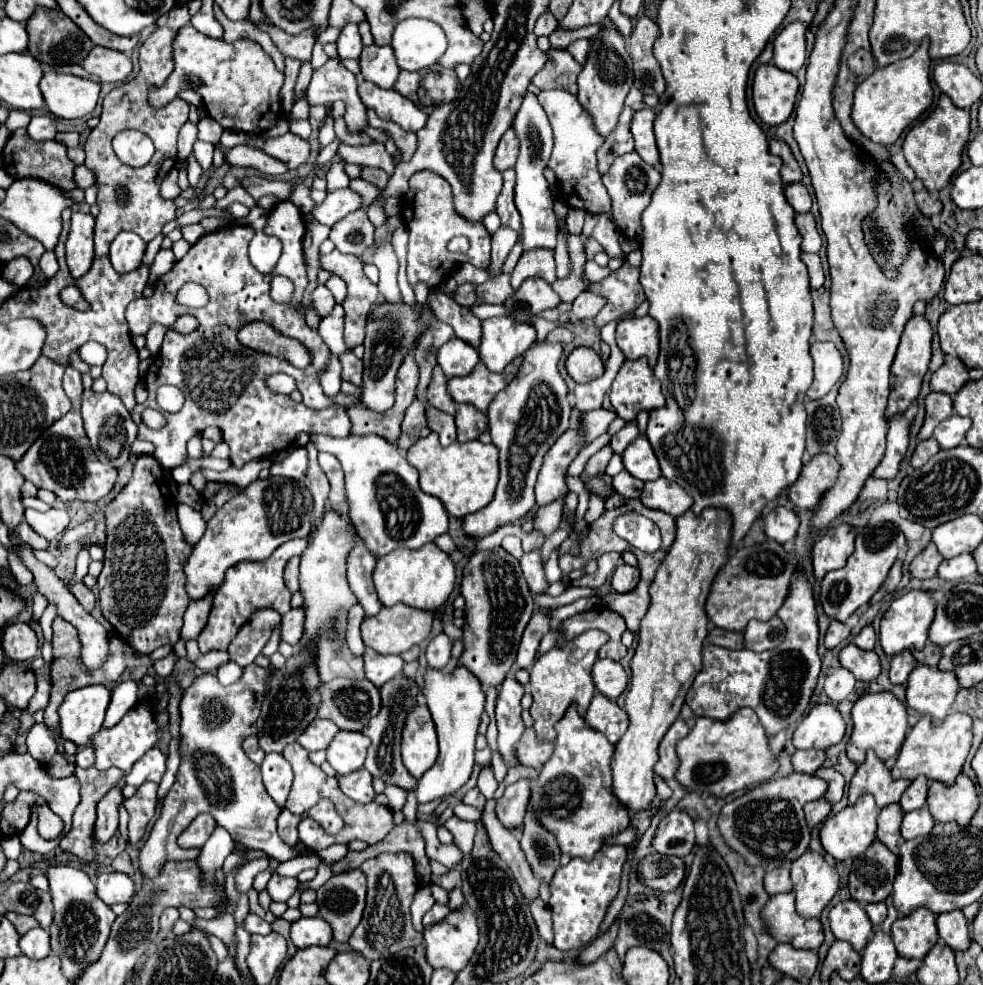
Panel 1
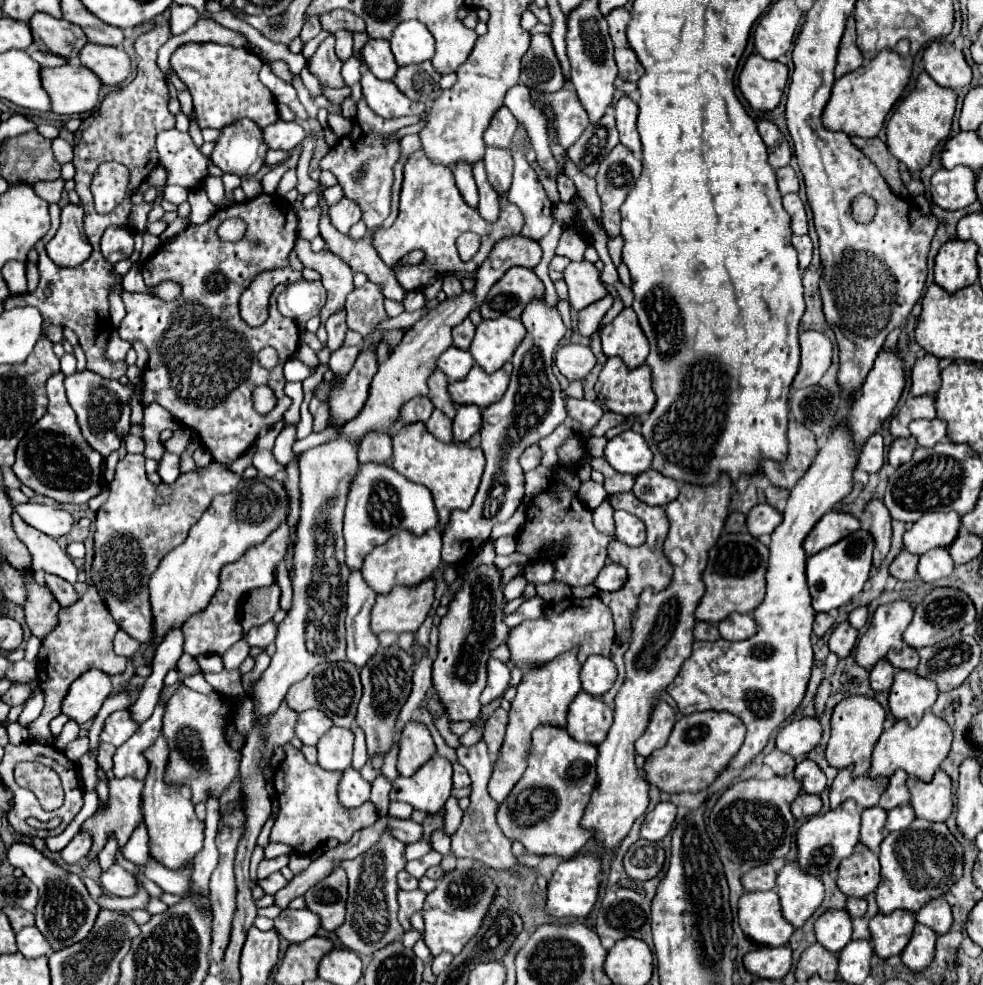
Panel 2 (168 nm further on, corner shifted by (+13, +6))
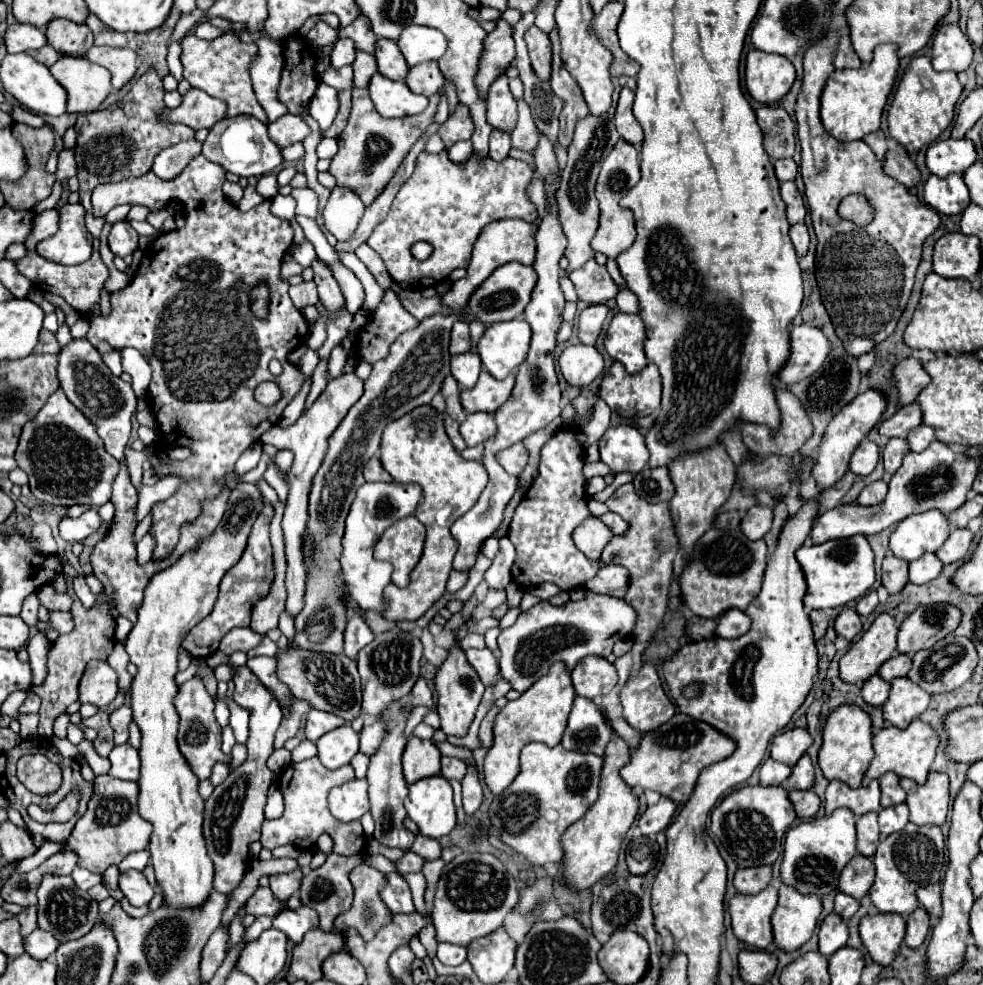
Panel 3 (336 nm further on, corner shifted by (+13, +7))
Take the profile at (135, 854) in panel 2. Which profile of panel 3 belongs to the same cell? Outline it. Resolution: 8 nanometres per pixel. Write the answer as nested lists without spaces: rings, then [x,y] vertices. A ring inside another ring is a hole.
[[[142,849],[142,851],[130,853],[118,867],[120,867],[120,871],[126,871],[126,869],[138,869],[138,871],[142,871],[148,865],[148,859],[150,859],[150,851]]]

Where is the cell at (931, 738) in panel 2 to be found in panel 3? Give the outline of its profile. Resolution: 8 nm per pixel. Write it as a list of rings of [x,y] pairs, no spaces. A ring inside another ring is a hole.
[[[914,719],[906,729],[898,729],[898,727],[884,727],[874,735],[874,759],[864,775],[864,785],[868,785],[872,779],[882,777],[888,771],[894,771],[896,775],[902,777],[910,777],[916,783],[926,783],[928,773],[930,773],[930,765],[936,757],[936,749],[940,745],[940,735],[928,725],[922,723],[920,719]]]

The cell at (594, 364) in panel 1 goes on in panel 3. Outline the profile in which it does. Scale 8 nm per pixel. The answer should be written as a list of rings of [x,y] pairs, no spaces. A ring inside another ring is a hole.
[[[582,343],[566,347],[558,359],[558,365],[568,385],[574,387],[590,385],[598,375],[602,375],[604,369],[604,361],[598,349]]]

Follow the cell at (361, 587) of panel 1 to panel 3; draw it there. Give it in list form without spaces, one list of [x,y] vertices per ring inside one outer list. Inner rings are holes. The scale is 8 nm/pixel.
[[[356,607],[346,625],[346,633],[344,633],[344,655],[348,655],[350,659],[358,657],[358,651],[362,647],[366,647],[368,643],[374,641],[374,633],[372,629],[366,625],[364,621],[364,609]]]

